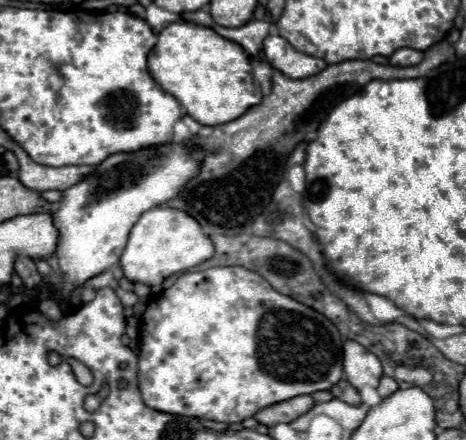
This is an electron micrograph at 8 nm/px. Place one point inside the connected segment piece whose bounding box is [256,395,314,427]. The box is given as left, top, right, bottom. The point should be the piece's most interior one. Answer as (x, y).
(286, 412)

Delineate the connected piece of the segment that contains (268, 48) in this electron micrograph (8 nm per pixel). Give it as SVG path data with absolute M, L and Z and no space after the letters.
M272 33L264 39L264 55L274 69L282 71L290 79L306 79L320 73L326 67L324 59L296 51L278 33Z

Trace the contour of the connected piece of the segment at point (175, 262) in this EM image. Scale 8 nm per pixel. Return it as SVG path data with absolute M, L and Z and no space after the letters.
M154 207L140 215L136 225L130 231L126 249L120 257L122 273L132 283L144 285L162 285L162 281L174 273L188 271L202 261L214 255L214 245L208 235L202 231L200 223L184 211L176 211L172 207Z

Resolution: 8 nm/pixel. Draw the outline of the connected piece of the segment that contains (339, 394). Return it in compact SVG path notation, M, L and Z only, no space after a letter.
M342 379L336 387L332 387L332 395L334 395L336 399L348 403L348 405L360 405L360 403L362 403L358 391L356 391L346 379Z

